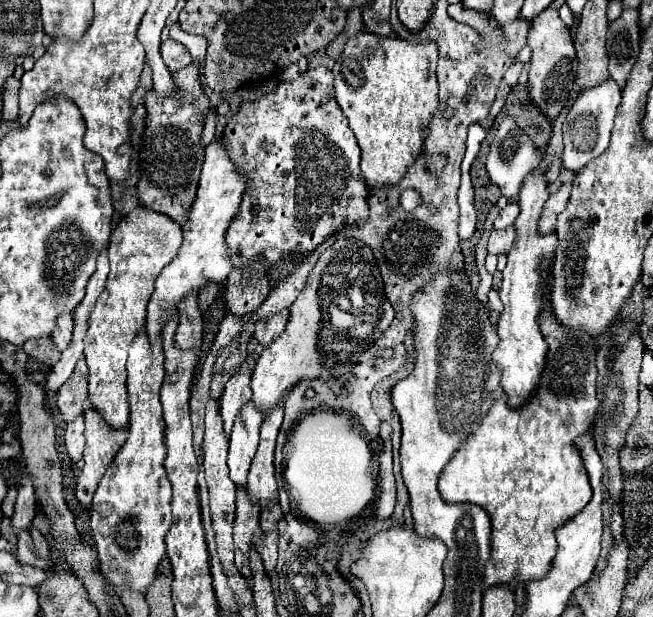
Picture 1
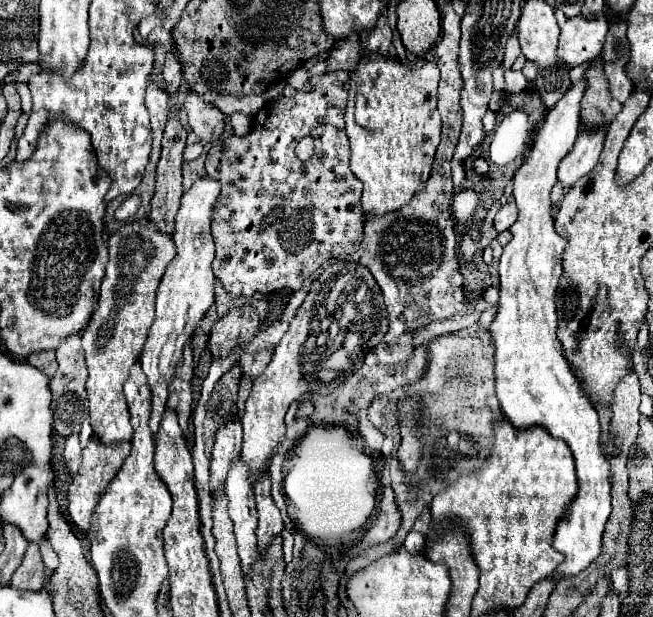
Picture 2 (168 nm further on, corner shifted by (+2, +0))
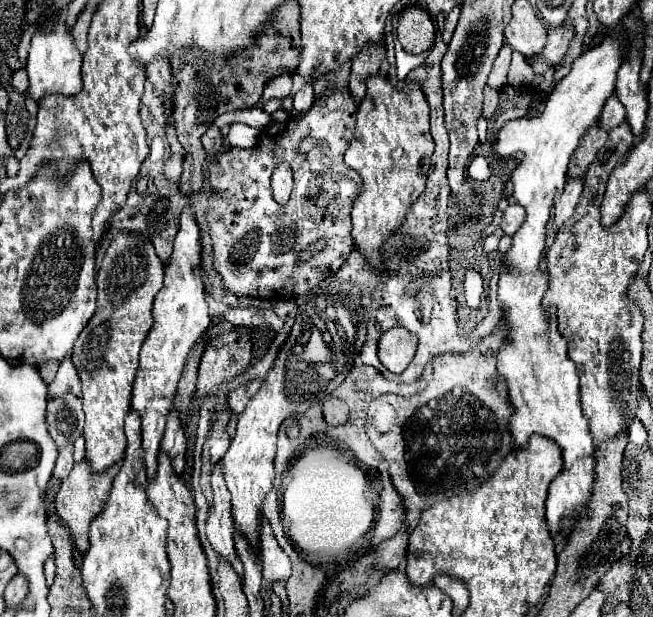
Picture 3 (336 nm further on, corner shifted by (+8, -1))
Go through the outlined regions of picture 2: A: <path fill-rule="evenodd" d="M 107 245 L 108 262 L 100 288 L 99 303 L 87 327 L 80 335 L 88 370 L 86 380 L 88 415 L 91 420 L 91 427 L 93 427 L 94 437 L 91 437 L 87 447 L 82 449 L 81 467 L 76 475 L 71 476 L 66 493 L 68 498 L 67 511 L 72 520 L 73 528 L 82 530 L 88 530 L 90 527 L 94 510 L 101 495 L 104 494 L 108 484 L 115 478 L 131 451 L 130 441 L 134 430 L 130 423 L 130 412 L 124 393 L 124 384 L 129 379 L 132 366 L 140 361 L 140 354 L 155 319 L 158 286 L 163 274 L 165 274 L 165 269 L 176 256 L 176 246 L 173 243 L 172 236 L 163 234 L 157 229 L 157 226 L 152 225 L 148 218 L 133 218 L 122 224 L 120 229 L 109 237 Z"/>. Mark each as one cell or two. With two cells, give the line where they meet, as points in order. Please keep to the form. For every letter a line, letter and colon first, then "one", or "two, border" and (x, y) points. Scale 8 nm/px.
A: two, border (94, 437), (103, 443), (115, 443), (125, 440), (129, 442)

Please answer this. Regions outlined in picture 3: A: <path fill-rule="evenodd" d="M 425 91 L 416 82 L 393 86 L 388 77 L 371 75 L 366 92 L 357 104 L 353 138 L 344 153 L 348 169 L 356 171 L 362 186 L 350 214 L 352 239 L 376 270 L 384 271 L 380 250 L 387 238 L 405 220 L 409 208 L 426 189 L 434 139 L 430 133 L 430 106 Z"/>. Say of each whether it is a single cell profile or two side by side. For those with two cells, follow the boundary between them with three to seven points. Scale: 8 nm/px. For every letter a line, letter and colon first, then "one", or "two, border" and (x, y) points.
A: one

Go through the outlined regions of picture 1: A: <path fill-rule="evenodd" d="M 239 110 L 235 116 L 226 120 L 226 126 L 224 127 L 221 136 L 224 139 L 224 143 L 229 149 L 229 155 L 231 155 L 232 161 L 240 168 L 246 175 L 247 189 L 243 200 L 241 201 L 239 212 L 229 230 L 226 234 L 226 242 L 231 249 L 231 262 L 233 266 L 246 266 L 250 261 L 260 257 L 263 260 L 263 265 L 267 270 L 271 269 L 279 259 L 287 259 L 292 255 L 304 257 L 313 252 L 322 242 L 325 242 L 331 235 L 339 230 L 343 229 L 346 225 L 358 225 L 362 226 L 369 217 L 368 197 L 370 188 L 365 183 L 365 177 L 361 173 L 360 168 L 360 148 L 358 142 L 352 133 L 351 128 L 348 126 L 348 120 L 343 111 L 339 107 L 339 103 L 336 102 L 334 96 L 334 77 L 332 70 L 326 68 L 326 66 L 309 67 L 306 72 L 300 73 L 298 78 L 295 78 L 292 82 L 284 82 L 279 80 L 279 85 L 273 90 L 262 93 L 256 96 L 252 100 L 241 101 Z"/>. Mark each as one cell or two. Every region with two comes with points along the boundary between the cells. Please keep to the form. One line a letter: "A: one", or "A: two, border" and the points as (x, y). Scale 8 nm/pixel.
A: one

